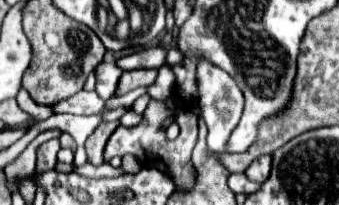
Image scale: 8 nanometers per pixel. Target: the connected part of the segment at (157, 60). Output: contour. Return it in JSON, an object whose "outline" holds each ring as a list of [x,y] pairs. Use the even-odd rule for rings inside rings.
{"outline":[[[162,46],[156,48],[144,48],[140,52],[134,52],[130,56],[124,56],[116,60],[116,66],[123,71],[134,69],[158,69],[166,64],[166,50]]]}

